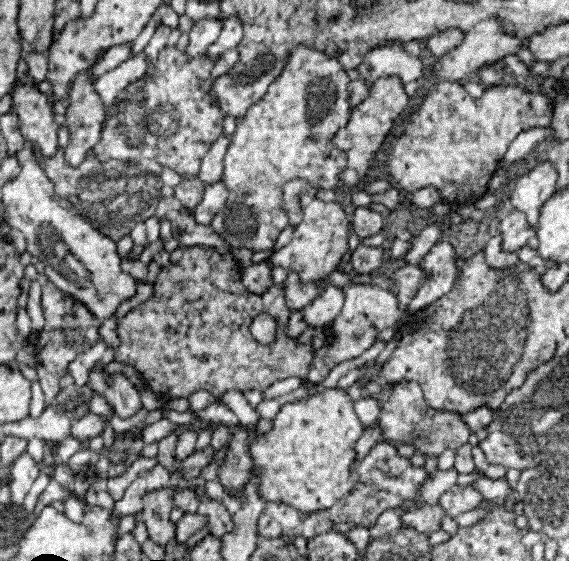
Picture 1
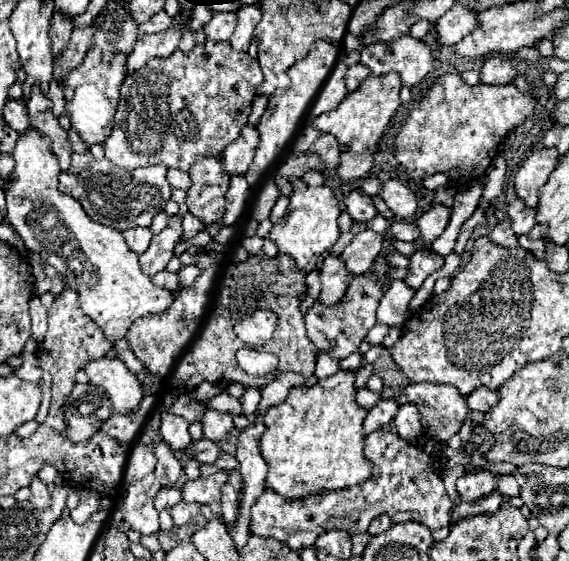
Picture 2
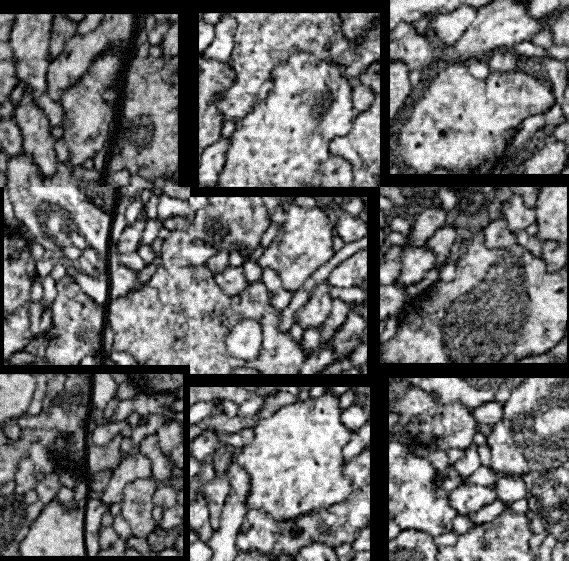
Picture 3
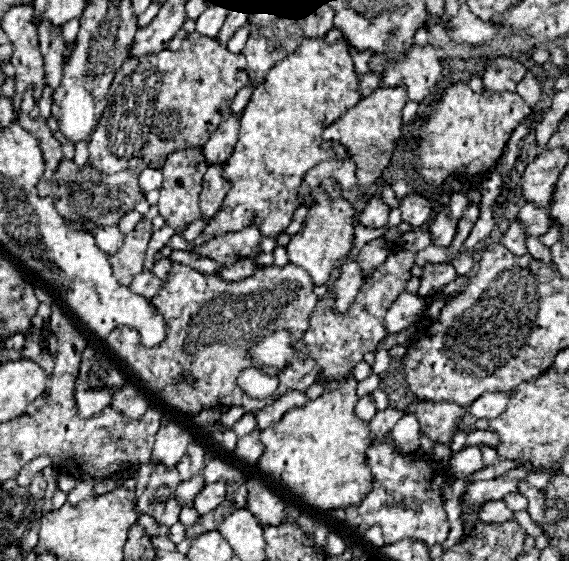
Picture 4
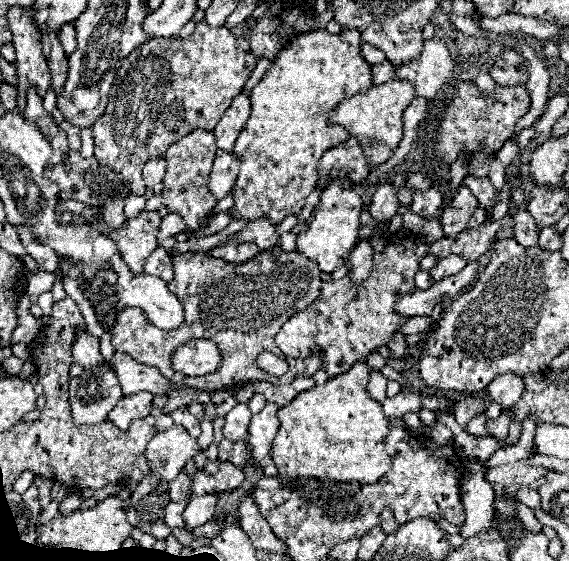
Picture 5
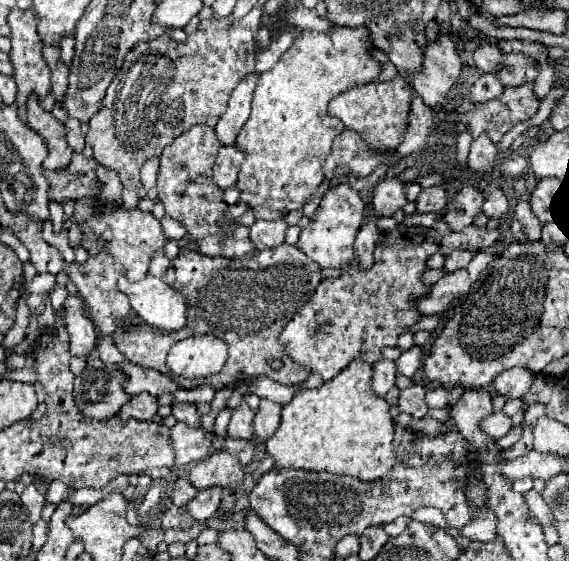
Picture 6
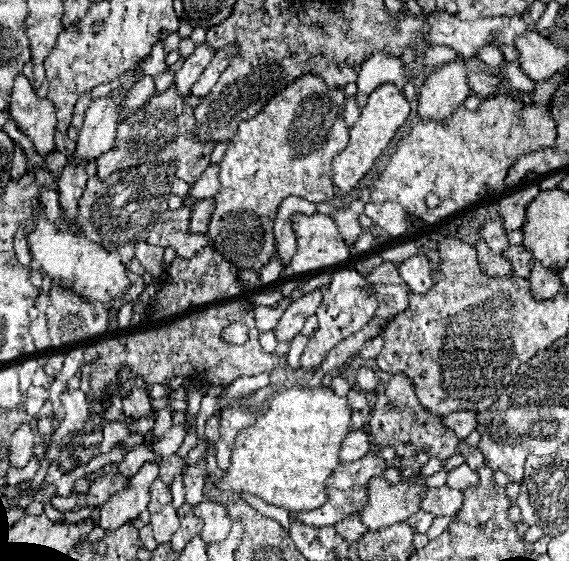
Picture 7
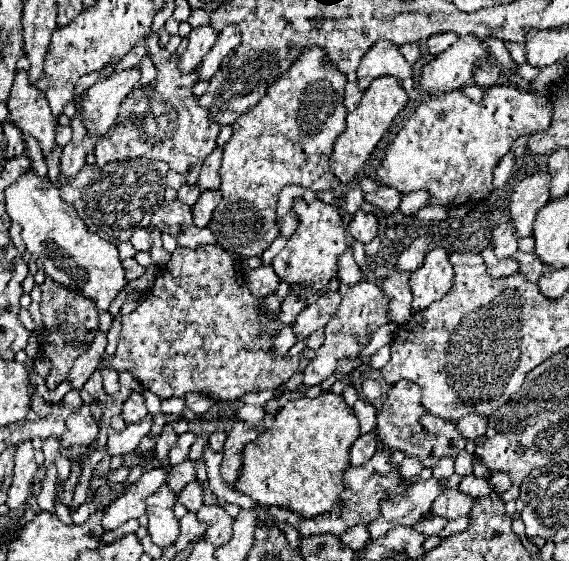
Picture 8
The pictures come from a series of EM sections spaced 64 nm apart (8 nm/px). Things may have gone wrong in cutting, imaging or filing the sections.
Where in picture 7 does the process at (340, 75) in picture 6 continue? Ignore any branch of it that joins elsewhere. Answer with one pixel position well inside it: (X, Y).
(285, 151)

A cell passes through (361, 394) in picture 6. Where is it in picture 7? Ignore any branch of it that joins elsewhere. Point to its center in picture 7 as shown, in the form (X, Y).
(286, 456)

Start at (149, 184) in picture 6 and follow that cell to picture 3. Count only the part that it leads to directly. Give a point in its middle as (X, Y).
(141, 186)

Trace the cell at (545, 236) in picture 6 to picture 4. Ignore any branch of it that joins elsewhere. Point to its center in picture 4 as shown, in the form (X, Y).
(536, 249)

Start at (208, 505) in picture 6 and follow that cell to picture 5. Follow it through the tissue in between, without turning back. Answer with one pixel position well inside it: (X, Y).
(200, 511)

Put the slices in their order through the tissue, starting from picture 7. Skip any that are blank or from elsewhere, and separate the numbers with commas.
7, 8, 1, 3, 2, 4, 5, 6

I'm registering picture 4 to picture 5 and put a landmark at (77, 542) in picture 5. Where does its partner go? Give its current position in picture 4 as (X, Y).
(83, 533)

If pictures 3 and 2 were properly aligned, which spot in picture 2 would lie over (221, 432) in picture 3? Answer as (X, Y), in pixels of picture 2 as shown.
(229, 415)

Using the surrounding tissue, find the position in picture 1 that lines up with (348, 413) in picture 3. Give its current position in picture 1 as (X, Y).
(363, 401)

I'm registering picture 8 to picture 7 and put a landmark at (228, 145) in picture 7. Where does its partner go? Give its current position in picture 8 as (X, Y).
(226, 140)

